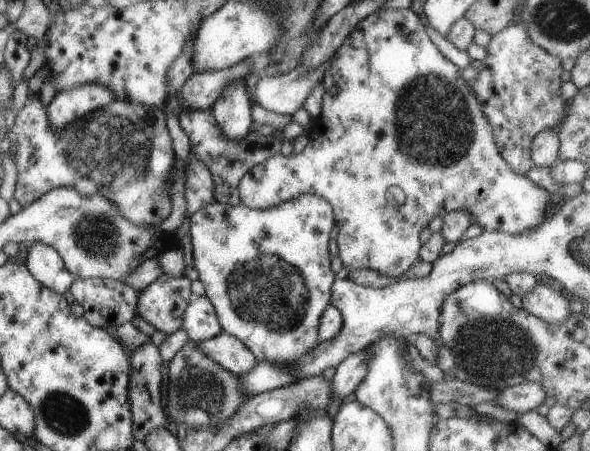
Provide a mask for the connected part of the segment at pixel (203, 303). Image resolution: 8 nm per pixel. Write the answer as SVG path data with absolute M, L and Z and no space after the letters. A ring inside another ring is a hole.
M205 295L196 296L188 302L180 328L186 332L188 340L196 344L221 331L215 309Z

